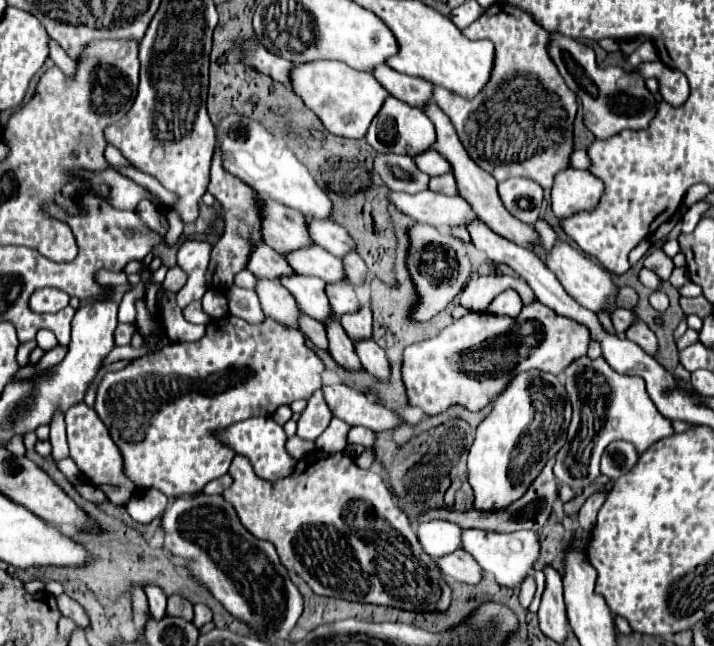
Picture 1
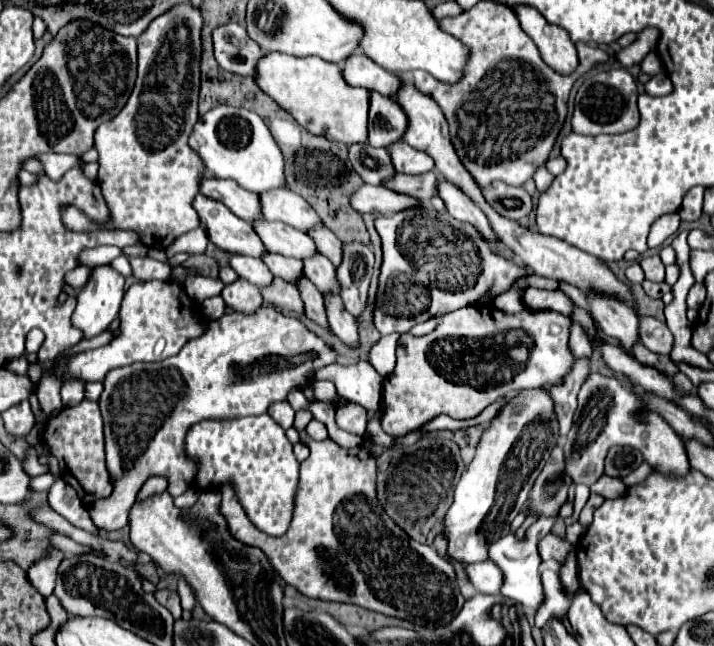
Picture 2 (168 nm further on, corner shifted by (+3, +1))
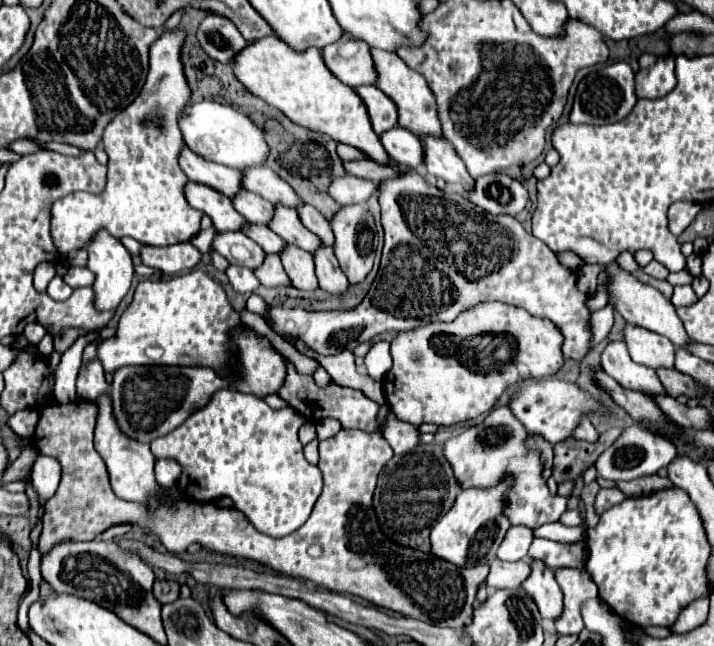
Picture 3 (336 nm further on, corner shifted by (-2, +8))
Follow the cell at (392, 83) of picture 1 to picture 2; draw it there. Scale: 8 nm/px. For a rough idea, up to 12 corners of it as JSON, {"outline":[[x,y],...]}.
{"outline":[[365,54],[347,58],[347,84],[395,96],[401,80]]}

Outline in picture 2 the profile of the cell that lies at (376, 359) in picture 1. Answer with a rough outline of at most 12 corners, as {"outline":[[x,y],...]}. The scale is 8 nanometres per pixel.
{"outline":[[325,298],[333,334],[359,348],[357,322],[341,298]]}

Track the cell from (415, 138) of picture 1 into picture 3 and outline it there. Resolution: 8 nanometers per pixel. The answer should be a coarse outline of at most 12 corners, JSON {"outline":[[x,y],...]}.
{"outline":[[374,85],[354,91],[376,135],[398,123],[396,105]]}

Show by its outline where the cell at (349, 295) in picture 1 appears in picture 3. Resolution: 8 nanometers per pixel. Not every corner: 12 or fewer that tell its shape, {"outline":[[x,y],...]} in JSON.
{"outline":[[282,203],[274,205],[268,227],[286,243],[308,253],[320,239],[298,219],[298,213]]}

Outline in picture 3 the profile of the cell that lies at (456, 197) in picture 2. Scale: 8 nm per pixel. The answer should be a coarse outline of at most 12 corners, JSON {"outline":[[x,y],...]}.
{"outline":[[420,135],[428,173],[460,183],[466,191],[468,175],[452,143],[436,135]]}

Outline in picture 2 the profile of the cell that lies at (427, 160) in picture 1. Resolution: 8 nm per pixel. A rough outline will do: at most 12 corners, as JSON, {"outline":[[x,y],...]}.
{"outline":[[403,140],[389,150],[401,174],[425,174],[435,166],[429,154]]}

